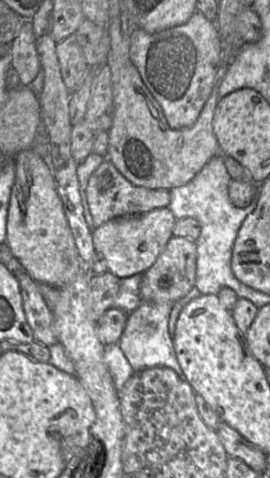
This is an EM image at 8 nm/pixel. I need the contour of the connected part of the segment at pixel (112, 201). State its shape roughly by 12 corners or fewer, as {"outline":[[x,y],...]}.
{"outline":[[108,158],[86,194],[98,228],[168,207],[168,189],[133,185]]}

